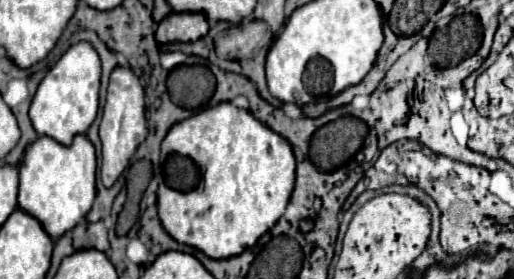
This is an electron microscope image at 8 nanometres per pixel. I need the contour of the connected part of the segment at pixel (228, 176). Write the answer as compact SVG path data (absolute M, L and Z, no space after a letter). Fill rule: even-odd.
M220 103L216 107L208 107L208 109L184 119L184 121L176 123L176 127L172 127L168 131L168 135L162 143L162 163L164 163L164 173L166 173L166 179L164 179L166 187L158 189L158 217L162 221L162 227L168 231L168 235L172 239L176 239L178 243L190 245L194 249L200 249L210 259L228 259L228 257L240 255L244 249L252 247L282 217L282 213L288 205L288 199L292 195L292 189L294 189L296 161L294 161L294 153L292 153L292 147L288 145L288 141L282 135L276 135L274 131L268 131L268 127L264 127L264 123L260 123L250 111L240 109L232 103Z

